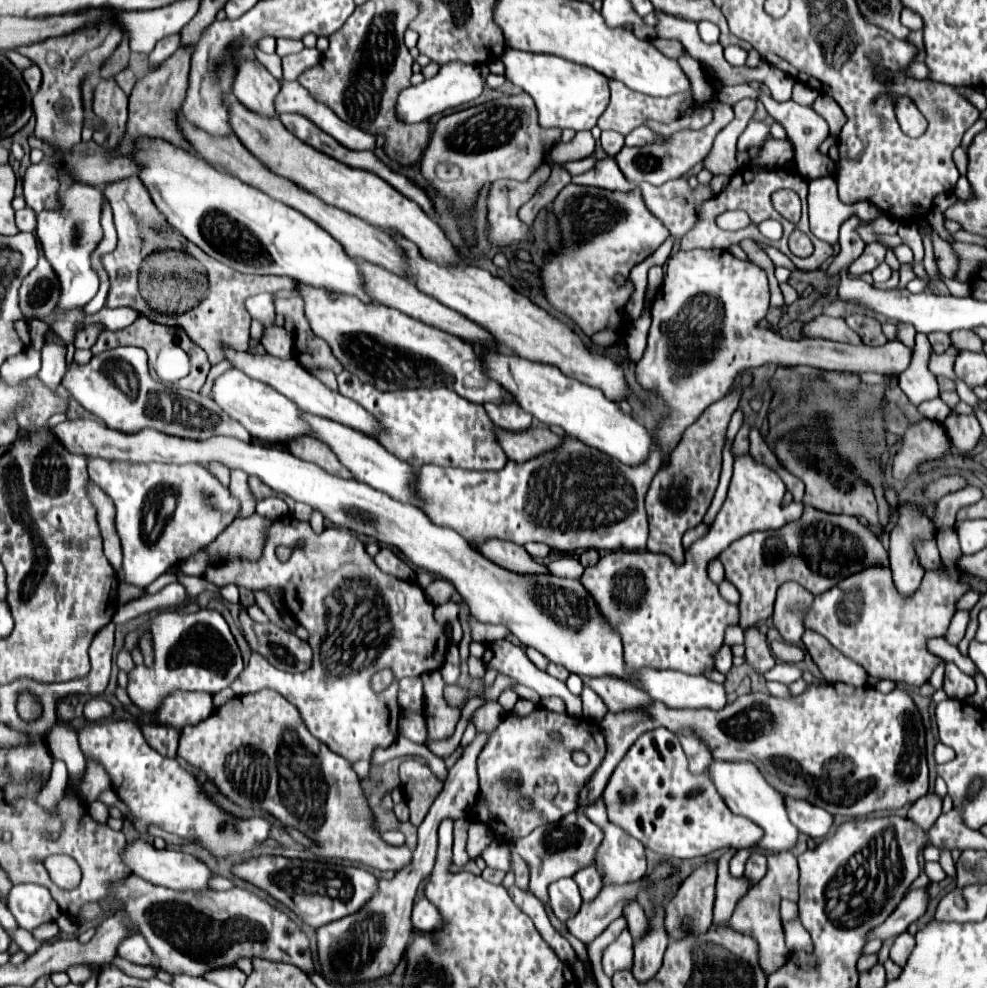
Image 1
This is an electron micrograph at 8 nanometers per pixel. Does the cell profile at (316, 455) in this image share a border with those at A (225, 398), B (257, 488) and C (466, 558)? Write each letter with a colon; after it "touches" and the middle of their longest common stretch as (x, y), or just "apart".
A: touches (294, 438)
B: apart
C: touches (305, 459)

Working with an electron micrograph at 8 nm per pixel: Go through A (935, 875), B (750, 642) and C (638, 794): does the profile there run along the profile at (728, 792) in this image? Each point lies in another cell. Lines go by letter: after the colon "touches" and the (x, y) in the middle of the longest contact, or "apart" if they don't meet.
A: apart
B: apart
C: touches (732, 811)

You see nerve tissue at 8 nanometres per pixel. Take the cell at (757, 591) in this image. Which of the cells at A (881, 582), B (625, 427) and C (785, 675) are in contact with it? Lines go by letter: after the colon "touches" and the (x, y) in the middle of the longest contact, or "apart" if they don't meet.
A: touches (851, 574)
B: apart
C: apart

